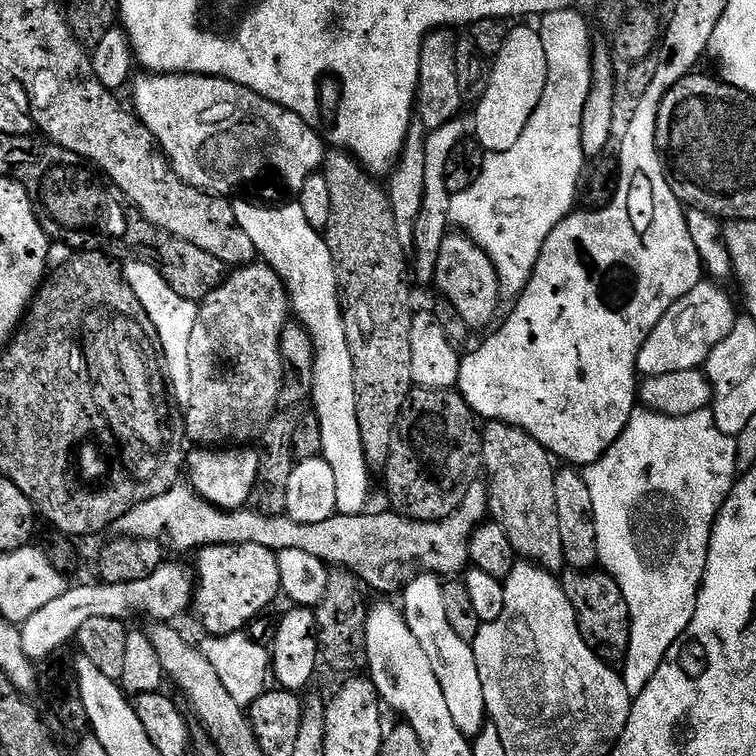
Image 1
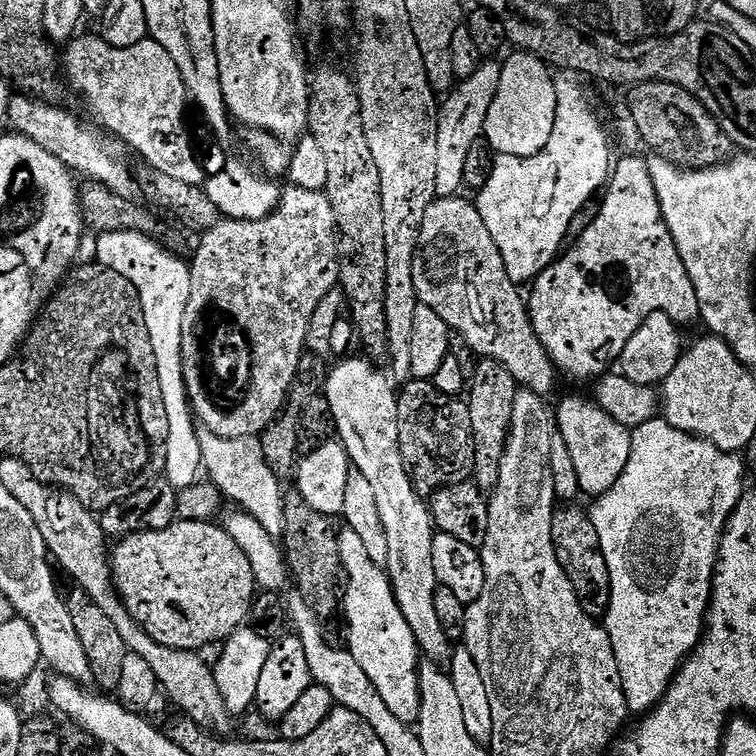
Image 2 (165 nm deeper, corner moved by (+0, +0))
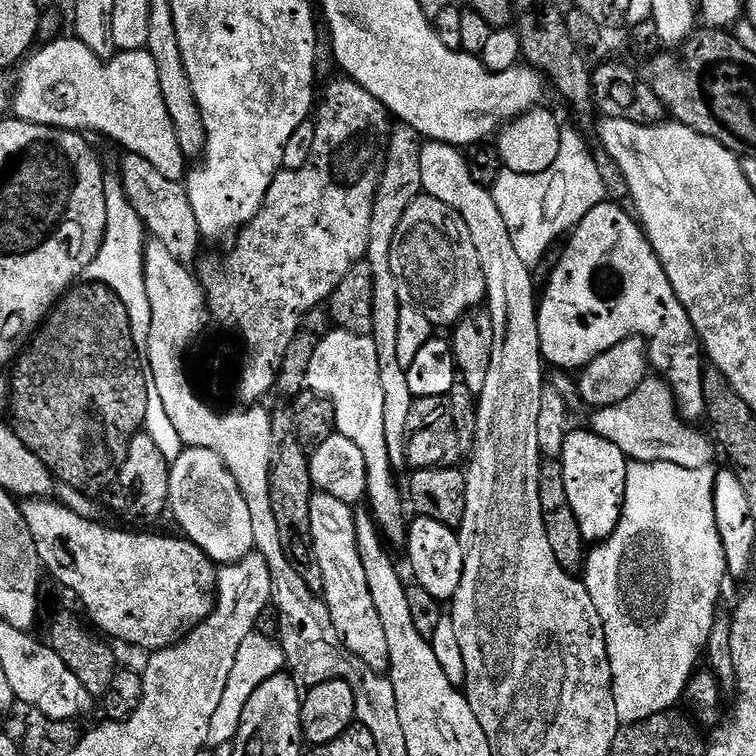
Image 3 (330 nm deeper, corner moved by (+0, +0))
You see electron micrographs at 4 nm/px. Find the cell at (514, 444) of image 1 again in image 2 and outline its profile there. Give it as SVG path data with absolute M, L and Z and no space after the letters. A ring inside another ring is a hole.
M477 359L476 369L470 373L466 403L470 410L470 426L476 447L474 480L481 489L491 490L496 486L500 460L504 457L504 443L508 440L508 431L512 425L512 411L517 391L516 379L512 377L510 370L506 370L506 366L493 360Z

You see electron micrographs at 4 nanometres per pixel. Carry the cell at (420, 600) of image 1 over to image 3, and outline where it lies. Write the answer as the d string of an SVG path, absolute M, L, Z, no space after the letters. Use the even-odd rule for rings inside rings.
M344 326L337 327L328 331L322 342L318 342L318 350L314 350L306 380L311 391L327 396L332 401L336 408L337 429L358 442L363 451L368 463L367 499L372 500L371 511L377 517L400 516L404 512L404 504L400 501L400 488L396 485L395 474L392 473L394 457L384 433L386 390L382 388L378 346L371 335L363 336L360 332L347 332L348 330Z

